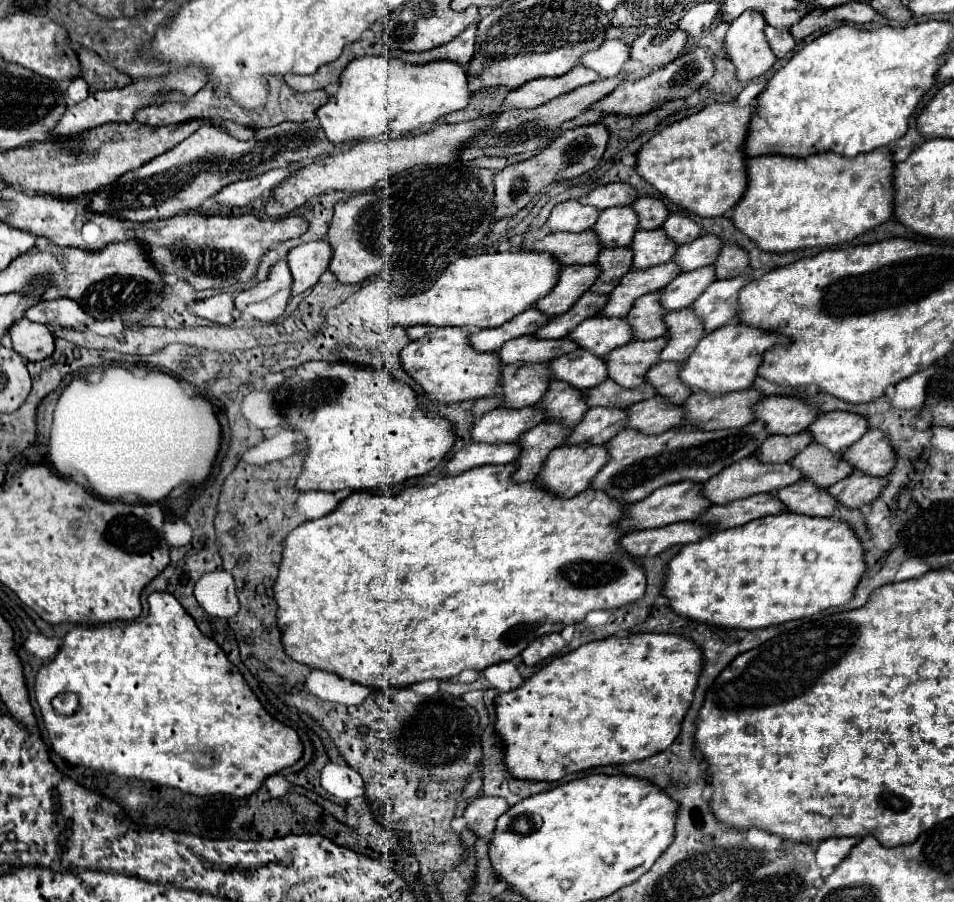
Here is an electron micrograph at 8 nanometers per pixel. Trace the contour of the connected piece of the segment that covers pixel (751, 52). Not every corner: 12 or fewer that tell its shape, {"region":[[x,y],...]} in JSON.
{"region":[[764,15],[732,21],[726,51],[740,81],[764,75],[776,55],[764,35]]}

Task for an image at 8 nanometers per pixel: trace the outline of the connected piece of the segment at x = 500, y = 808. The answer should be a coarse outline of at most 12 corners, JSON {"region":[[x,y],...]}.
{"region":[[476,797],[464,811],[468,829],[490,839],[508,811],[500,797]]}

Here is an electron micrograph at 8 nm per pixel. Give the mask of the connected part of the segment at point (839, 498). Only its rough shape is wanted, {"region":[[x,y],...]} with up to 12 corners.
{"region":[[852,471],[828,491],[838,505],[860,509],[872,503],[886,477]]}

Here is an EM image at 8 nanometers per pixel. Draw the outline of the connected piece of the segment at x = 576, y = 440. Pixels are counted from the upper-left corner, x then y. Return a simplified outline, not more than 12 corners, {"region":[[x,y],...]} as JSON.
{"region":[[588,409],[562,445],[604,445],[624,409]]}

